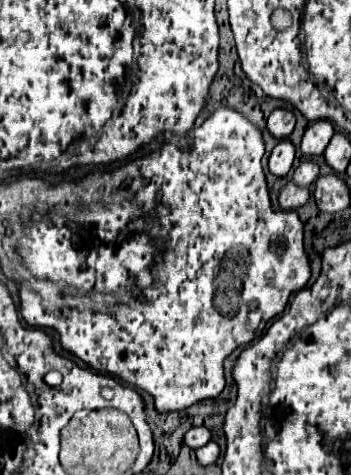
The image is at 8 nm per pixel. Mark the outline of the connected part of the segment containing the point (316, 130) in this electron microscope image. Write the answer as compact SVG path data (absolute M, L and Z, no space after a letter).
M313 122L305 134L303 134L303 140L301 140L301 154L307 156L307 158L313 158L313 156L321 156L325 146L329 144L329 140L333 138L333 126L331 122Z

